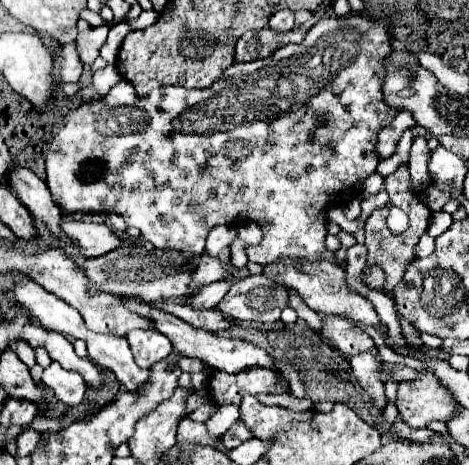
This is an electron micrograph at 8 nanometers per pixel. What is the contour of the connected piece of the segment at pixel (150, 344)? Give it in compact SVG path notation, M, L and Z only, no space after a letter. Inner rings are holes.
M132 331L126 339L130 343L136 363L142 369L150 369L172 353L170 339L158 331Z

